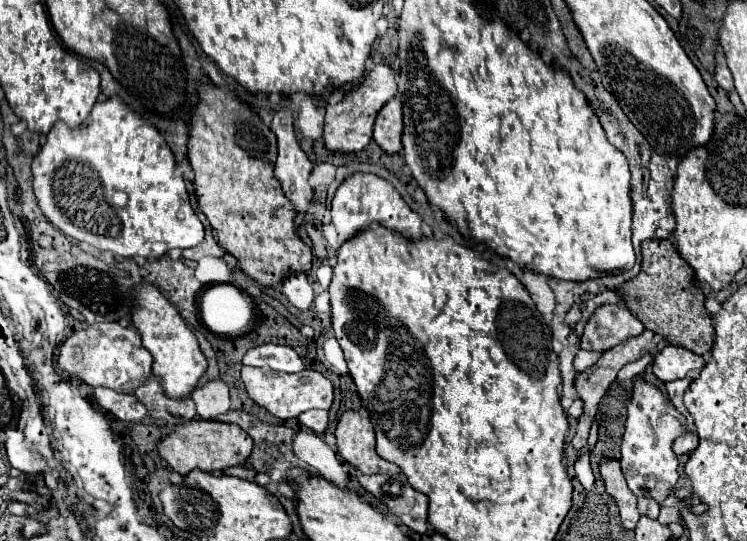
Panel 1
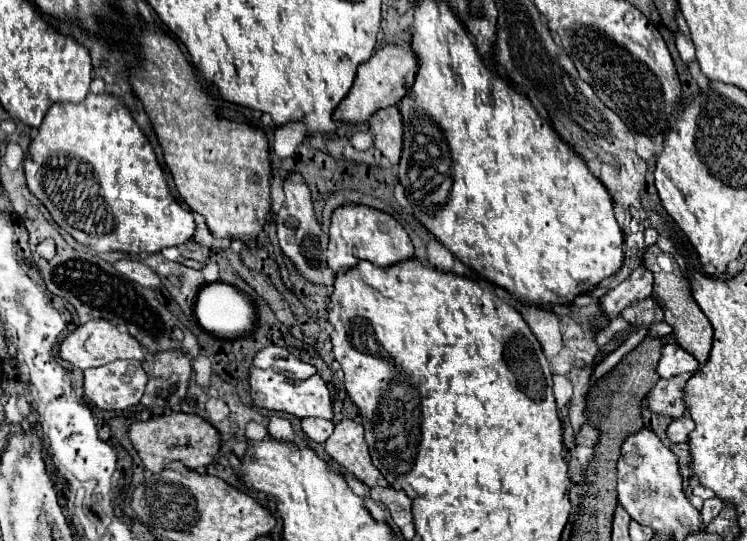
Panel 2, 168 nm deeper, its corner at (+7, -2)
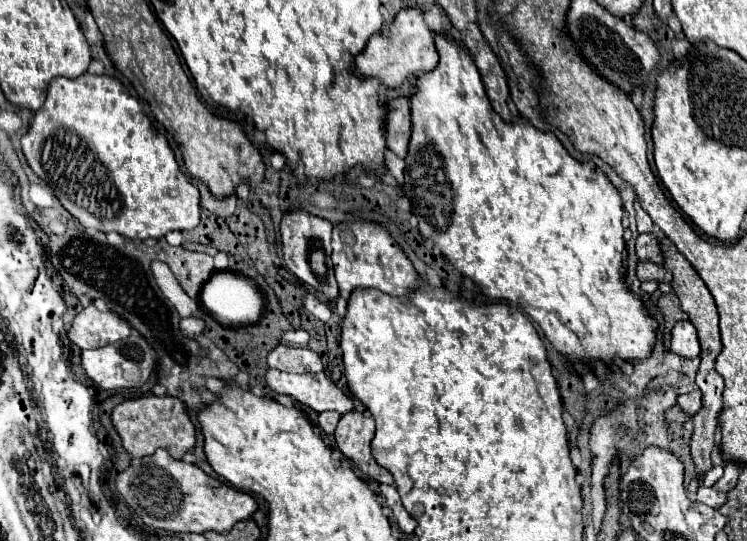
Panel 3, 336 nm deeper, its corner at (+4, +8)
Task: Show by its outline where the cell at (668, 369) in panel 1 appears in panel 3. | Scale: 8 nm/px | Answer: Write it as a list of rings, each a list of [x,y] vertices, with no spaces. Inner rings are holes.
[[[684,320],[684,322],[678,322],[672,330],[672,346],[670,346],[670,352],[682,356],[682,358],[698,358],[700,356],[700,344],[698,344],[698,336],[696,336],[696,330],[694,326]]]

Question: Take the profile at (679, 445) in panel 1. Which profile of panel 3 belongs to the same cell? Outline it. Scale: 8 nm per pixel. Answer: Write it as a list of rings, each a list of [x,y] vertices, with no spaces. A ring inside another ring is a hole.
[[[688,392],[688,394],[680,394],[678,396],[678,406],[684,410],[684,414],[694,416],[700,408],[702,408],[702,400],[700,400],[700,392]]]

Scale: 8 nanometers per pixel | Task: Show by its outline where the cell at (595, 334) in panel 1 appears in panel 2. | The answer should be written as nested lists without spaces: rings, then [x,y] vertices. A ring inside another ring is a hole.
[[[645,266],[635,268],[627,280],[623,280],[619,286],[609,290],[601,298],[601,306],[603,306],[605,316],[609,320],[617,318],[625,306],[633,304],[633,300],[651,296],[651,290],[653,290],[653,274]]]

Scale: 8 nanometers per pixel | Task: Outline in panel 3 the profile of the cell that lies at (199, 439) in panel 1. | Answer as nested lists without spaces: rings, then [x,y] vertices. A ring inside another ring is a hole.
[[[142,396],[134,400],[126,400],[112,410],[112,422],[122,436],[124,448],[134,458],[144,458],[156,452],[158,448],[166,448],[174,458],[182,458],[186,452],[192,452],[196,446],[196,428],[188,416],[186,404],[172,396]]]

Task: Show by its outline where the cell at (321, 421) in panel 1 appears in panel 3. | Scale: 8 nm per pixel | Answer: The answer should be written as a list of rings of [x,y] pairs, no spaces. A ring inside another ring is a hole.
[[[320,412],[318,414],[318,426],[326,434],[332,434],[334,428],[336,428],[336,424],[338,424],[338,418],[340,418],[340,414],[336,414],[336,412]]]

